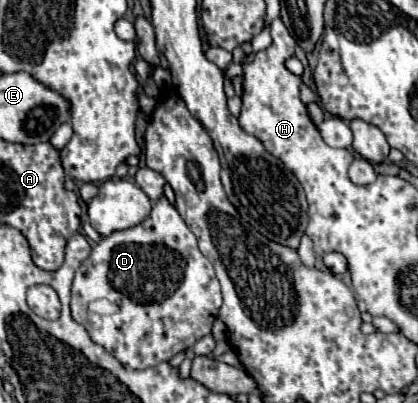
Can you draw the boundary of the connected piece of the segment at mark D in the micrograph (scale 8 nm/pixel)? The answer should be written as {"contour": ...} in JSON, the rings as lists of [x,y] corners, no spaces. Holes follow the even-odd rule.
{"contour":[[[165,196],[153,202],[151,214],[137,226],[113,232],[93,248],[91,256],[75,272],[71,286],[71,314],[85,326],[91,340],[111,352],[123,366],[149,368],[163,360],[171,360],[175,354],[185,352],[201,336],[211,334],[213,320],[221,308],[221,288],[215,278],[213,264],[199,252],[195,234],[187,228],[175,206]],[[107,300],[117,304],[119,312],[101,314],[93,308],[95,302]]]}

